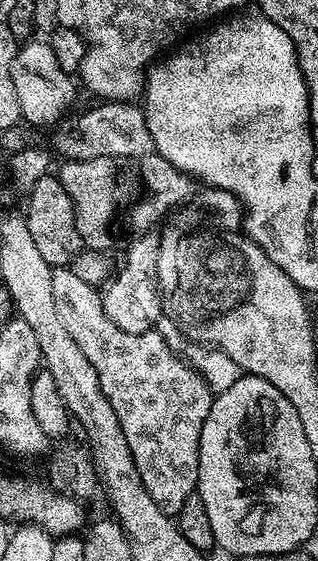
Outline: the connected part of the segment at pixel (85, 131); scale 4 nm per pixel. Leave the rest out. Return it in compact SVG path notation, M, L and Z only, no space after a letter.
M103 101L99 107L91 107L79 119L79 135L59 135L55 139L54 150L63 154L64 160L69 159L93 159L93 158L139 158L154 152L153 137L149 137L149 125L143 116L142 106L134 102L117 103Z

